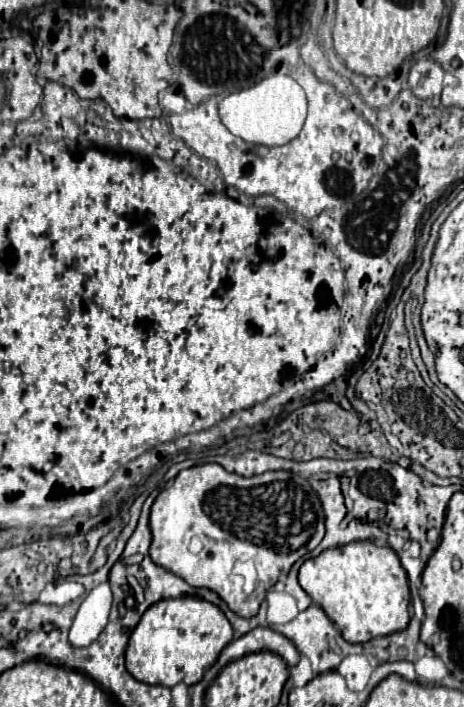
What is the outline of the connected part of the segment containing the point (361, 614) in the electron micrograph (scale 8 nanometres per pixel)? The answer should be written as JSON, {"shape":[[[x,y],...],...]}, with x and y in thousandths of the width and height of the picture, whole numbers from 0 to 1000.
{"shape":[[[782,764],[696,778],[683,789],[657,792],[644,806],[644,829],[683,857],[700,863],[709,877],[756,911],[782,911],[817,900],[838,900],[881,885],[881,820],[856,781],[838,772],[813,772]]]}

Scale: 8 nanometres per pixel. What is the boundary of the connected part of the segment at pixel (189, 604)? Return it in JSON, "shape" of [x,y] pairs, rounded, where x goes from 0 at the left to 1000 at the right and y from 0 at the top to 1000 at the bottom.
{"shape":[[[416,843],[347,849],[313,866],[278,902],[269,922],[274,948],[313,967],[321,965],[373,973],[394,965],[403,970],[416,970],[438,962],[442,948],[463,939],[476,919],[498,905],[502,888],[468,857]]]}

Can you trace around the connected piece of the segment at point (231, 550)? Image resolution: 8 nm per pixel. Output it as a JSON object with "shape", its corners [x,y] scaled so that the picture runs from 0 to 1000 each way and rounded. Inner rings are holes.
{"shape":[[[438,656],[390,665],[377,679],[356,693],[347,693],[325,716],[321,747],[321,789],[334,798],[381,812],[416,832],[459,835],[489,851],[498,866],[515,868],[519,874],[541,874],[554,868],[571,837],[606,815],[614,815],[644,789],[688,772],[700,758],[700,727],[688,702],[644,670],[597,665],[524,676],[489,668],[472,656]],[[511,772],[528,772],[528,781],[545,786],[545,795],[511,795]]]}

